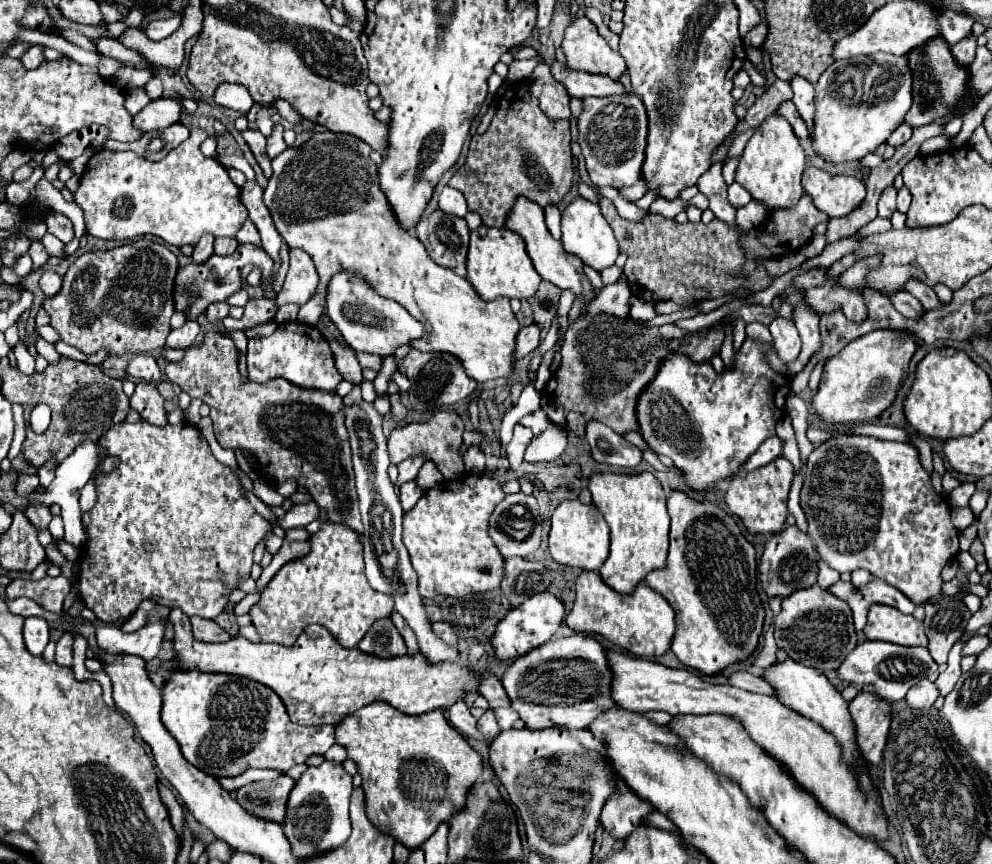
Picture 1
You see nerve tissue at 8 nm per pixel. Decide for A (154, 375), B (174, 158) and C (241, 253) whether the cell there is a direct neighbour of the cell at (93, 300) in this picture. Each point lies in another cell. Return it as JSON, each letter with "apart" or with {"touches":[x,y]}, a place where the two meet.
{"A":{"touches":[144,352]},"B":{"touches":[137,237]},"C":{"touches":[172,289]}}

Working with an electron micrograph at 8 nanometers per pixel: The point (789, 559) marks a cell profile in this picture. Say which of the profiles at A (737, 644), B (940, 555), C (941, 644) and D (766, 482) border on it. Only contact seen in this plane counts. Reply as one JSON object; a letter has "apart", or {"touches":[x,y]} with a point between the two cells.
{"A":{"touches":[757,571]},"B":{"touches":[814,545]},"C":"apart","D":{"touches":[776,532]}}

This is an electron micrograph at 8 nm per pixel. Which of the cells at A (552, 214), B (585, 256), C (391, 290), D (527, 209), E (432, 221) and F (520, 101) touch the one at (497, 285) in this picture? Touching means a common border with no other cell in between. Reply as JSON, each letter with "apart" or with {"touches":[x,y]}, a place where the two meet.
{"A":"apart","B":"apart","C":{"touches":[480,296]},"D":{"touches":[526,251]},"E":{"touches":[466,254]},"F":{"touches":[492,226]}}

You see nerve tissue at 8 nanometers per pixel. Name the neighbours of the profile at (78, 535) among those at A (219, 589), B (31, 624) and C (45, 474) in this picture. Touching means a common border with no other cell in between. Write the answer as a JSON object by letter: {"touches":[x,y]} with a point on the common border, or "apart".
{"A":{"touches":[84,531]},"B":"apart","C":{"touches":[53,477]}}

